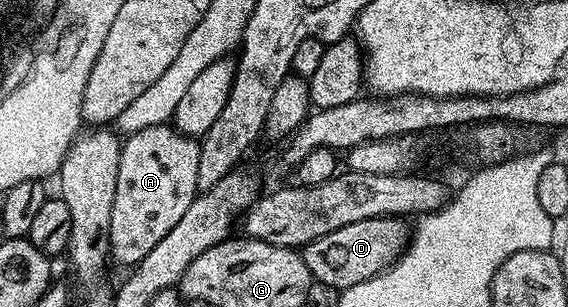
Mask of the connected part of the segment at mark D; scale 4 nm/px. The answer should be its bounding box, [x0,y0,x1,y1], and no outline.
[300,216,411,290]

